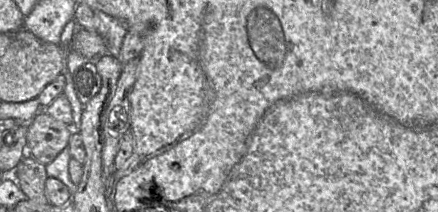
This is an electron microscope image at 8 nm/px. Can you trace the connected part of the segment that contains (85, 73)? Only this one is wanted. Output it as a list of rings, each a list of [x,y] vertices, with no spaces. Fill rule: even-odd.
[[[66,60],[62,75],[66,79],[65,96],[68,98],[73,113],[72,130],[78,131],[85,105],[100,91],[102,79],[94,61],[77,66],[72,72]]]

